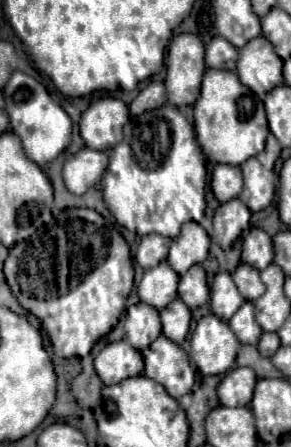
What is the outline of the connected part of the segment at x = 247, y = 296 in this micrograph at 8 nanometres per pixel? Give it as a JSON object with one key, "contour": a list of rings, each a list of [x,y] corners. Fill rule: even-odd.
{"contour":[[[241,263],[233,271],[233,281],[235,281],[235,285],[245,301],[255,301],[265,291],[265,285],[259,277],[259,271],[253,269],[251,265],[245,265],[245,263]]]}

